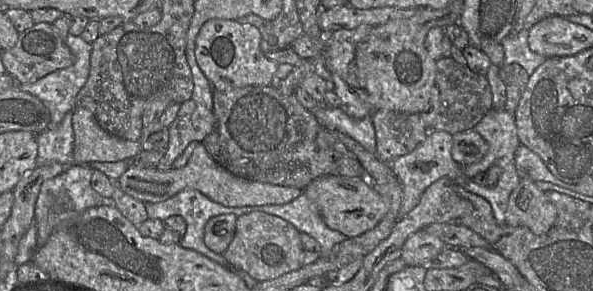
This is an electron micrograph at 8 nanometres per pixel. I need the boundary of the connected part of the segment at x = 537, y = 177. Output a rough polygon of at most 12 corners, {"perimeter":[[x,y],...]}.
{"perimeter":[[524,145],[515,153],[521,177],[571,190],[556,178],[542,159]]}

